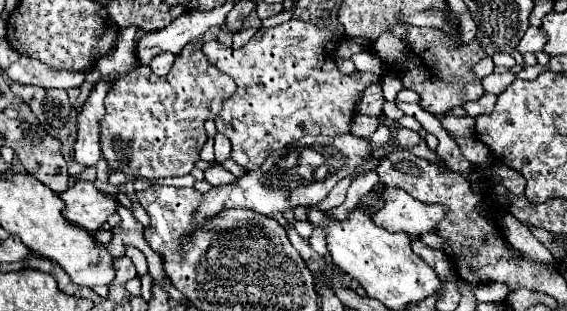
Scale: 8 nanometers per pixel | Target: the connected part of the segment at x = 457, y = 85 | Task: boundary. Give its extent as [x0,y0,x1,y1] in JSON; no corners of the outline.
[392,28,486,116]

